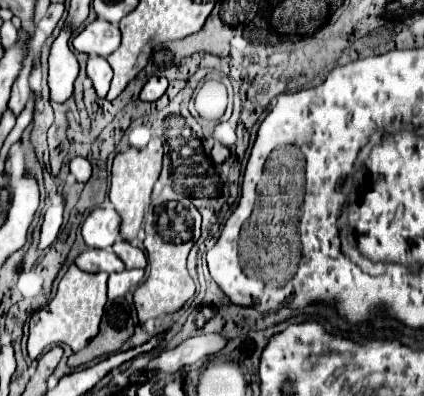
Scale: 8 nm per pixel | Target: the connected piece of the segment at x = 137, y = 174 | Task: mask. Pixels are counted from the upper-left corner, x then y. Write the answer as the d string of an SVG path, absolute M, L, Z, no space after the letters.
M153 138L145 148L129 148L125 152L119 152L113 160L113 168L111 168L111 188L109 188L109 198L117 210L117 214L121 216L121 238L131 242L143 222L145 216L145 208L151 202L151 190L153 184L157 182L159 174L161 174L161 160L163 160L163 140L161 138Z

